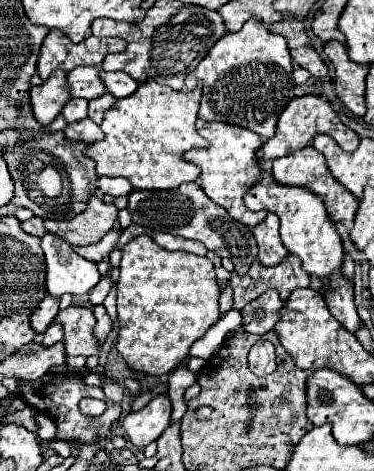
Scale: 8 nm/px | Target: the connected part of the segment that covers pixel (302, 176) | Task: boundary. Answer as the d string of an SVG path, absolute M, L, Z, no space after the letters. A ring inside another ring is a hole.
M307 146L303 150L297 150L289 156L283 156L283 158L277 158L273 160L273 178L277 184L283 184L283 186L297 186L297 188L307 188L311 190L313 194L321 196L323 198L323 204L327 208L327 214L333 222L351 222L355 218L355 212L357 212L357 198L345 188L341 186L339 182L333 180L329 168L327 168L327 162L325 162L325 156L321 152L317 152L313 146Z

